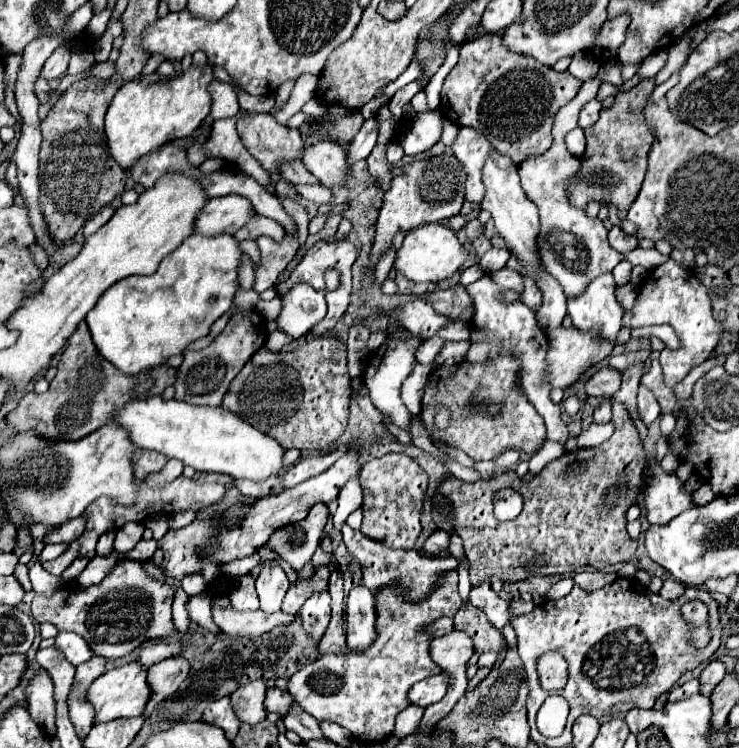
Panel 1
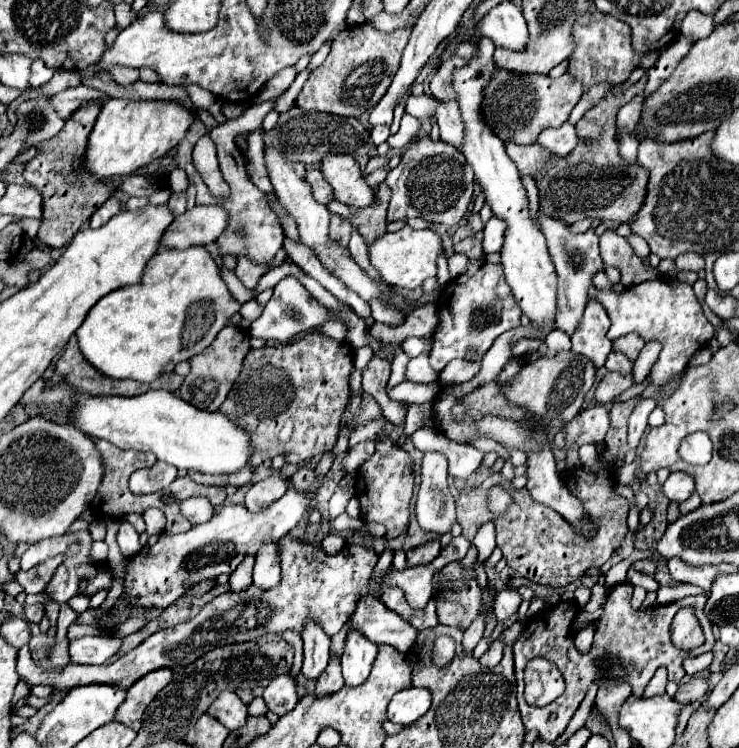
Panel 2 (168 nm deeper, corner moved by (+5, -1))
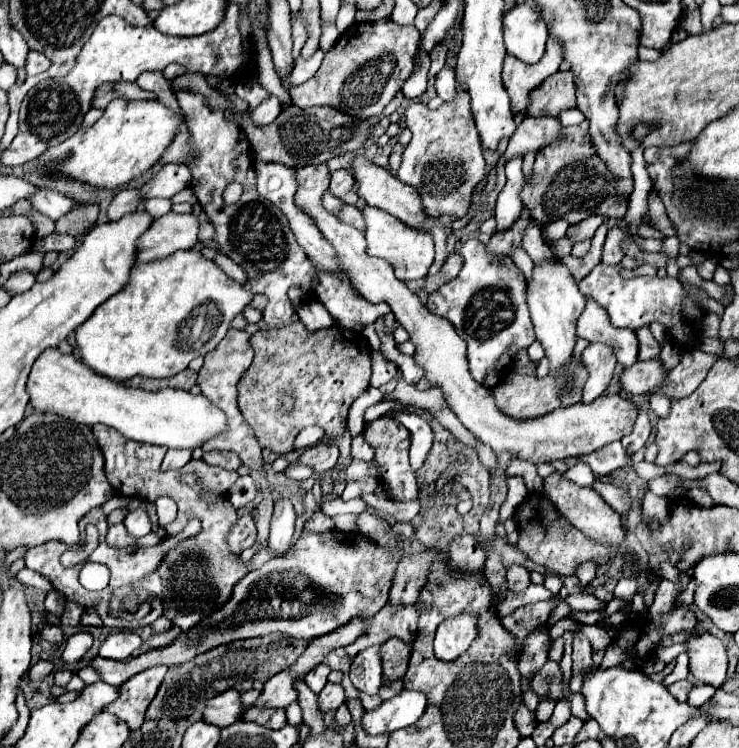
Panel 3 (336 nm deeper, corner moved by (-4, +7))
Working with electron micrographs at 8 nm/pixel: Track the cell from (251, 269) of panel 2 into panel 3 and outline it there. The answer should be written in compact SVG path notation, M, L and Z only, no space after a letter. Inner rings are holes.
M216 253L214 263L216 263L216 265L218 265L230 279L234 279L234 281L238 281L238 283L244 283L244 281L246 281L246 273L244 273L244 269L242 269L238 263L230 261L226 255Z

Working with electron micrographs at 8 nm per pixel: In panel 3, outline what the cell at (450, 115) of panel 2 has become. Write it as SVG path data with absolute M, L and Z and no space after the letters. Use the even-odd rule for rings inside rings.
M444 65L438 73L436 73L436 93L444 99L450 101L454 99L456 93L456 77L454 77L454 69Z

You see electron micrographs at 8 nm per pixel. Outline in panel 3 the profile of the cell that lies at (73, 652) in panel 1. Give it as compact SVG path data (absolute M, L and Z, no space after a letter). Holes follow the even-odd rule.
M114 631L106 637L106 641L100 647L100 655L104 659L116 659L124 661L128 659L138 647L142 645L142 637L132 631Z

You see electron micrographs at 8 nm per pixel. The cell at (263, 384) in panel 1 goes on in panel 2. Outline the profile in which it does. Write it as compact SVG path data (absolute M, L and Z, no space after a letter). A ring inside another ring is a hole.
M313 331L293 343L267 345L247 353L241 375L219 411L249 431L253 443L251 465L257 467L265 459L273 459L279 445L285 445L289 457L295 457L287 457L289 463L303 463L333 449L339 433L339 417L349 397L353 351L347 345Z

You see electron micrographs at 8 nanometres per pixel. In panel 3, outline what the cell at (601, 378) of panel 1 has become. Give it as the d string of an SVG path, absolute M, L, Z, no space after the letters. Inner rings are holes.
M656 359L638 361L632 367L624 369L620 377L620 385L622 391L626 391L628 395L648 395L650 391L662 387L666 383L666 377L668 371L660 361Z

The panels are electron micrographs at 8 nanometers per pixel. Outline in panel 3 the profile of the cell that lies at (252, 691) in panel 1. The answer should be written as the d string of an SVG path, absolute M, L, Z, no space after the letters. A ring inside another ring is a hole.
M228 689L228 691L212 697L210 701L206 701L202 719L210 725L226 727L226 725L232 725L234 721L238 721L240 713L242 713L240 693L236 689Z

